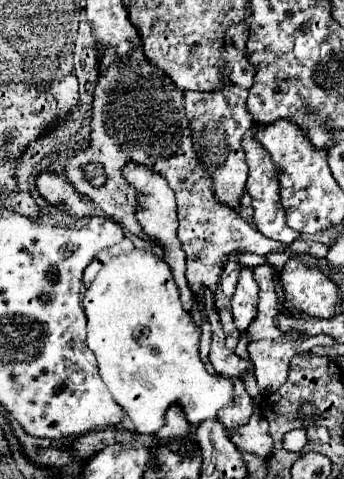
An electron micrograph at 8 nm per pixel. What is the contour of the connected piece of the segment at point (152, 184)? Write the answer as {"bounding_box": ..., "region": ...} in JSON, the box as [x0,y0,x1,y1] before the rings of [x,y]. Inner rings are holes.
{"bounding_box":[124,163,194,311],"region":[[[130,163],[124,167],[124,177],[140,191],[140,205],[138,205],[138,211],[136,211],[136,219],[138,223],[142,225],[144,233],[148,233],[152,239],[160,241],[162,243],[162,249],[164,249],[164,257],[172,269],[172,275],[180,287],[180,297],[182,297],[182,305],[186,311],[190,311],[192,307],[192,299],[194,299],[194,293],[188,289],[188,281],[184,277],[186,273],[186,259],[184,259],[184,251],[182,251],[182,245],[176,237],[176,225],[178,225],[178,217],[176,217],[176,203],[174,203],[174,193],[172,189],[168,187],[168,183],[164,181],[162,175],[158,175],[156,171],[150,171],[148,167],[140,167],[136,163]]]}

